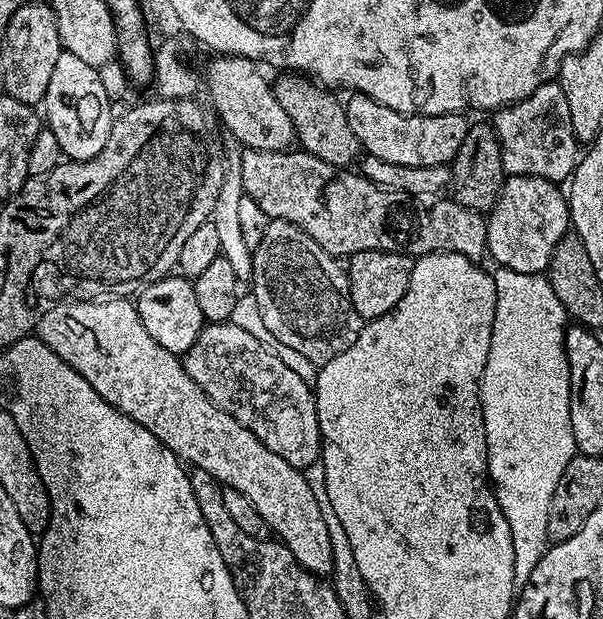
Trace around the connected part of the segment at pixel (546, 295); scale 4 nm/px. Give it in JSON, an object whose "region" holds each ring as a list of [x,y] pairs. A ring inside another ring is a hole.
{"region":[[[498,267],[493,272],[496,285],[496,313],[492,321],[492,345],[484,365],[480,384],[480,401],[486,430],[486,464],[494,496],[512,529],[512,553],[516,561],[515,584],[528,581],[540,557],[551,546],[548,537],[548,505],[560,485],[560,476],[576,454],[570,412],[570,362],[566,356],[568,316],[560,297],[545,274],[516,273],[516,269]]]}

